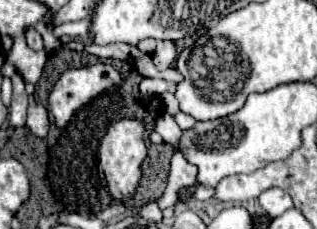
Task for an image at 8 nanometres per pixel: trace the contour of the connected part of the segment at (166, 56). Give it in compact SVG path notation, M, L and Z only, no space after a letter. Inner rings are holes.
M158 40L154 51L153 62L157 68L168 68L176 56L176 46L171 40Z

